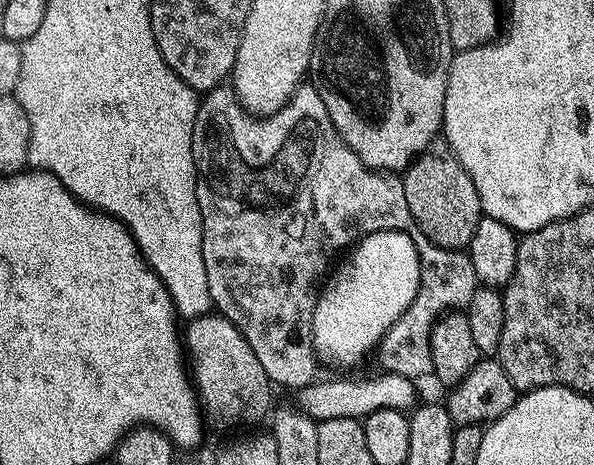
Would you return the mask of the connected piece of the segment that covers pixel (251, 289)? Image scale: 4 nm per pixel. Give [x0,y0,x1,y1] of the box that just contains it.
[193,83,480,391]

